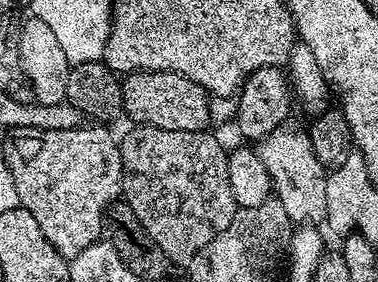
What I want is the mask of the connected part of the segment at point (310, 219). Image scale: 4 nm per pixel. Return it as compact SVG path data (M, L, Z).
M285 124L279 126L268 137L257 141L254 149L262 164L266 164L272 176L275 197L280 199L282 208L286 208L286 216L290 216L293 224L316 224L328 213L326 208L326 184L328 174L326 168L318 160L317 147L313 146L308 130Z

